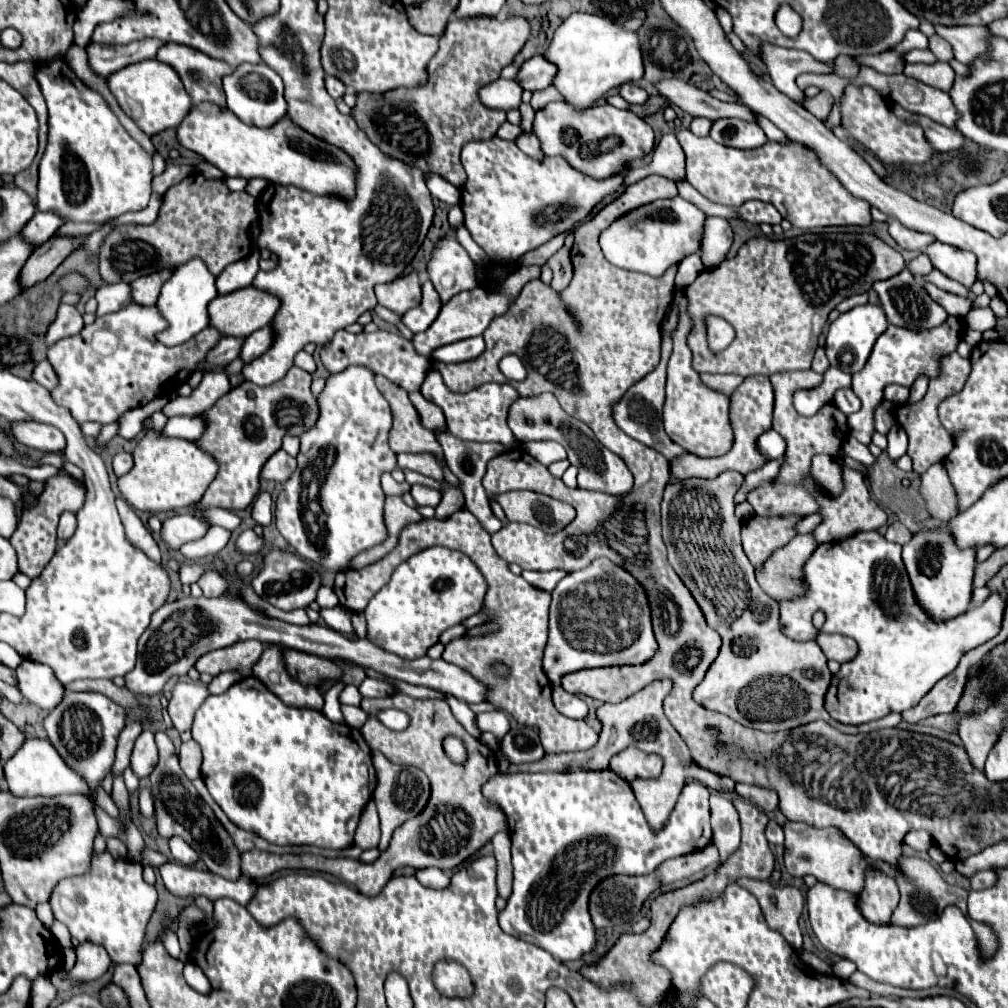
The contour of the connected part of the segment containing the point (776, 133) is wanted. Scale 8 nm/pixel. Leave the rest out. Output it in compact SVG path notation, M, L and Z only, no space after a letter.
M754 114L756 116L756 120L758 120L758 126L764 130L764 134L768 136L768 140L774 140L774 142L782 142L784 140L784 134L768 120L768 118L764 118L764 116L760 116L760 114Z

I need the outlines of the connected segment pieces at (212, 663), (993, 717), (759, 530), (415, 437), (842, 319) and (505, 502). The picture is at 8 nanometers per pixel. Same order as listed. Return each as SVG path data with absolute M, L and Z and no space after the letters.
M244 640L240 644L232 644L232 648L220 648L216 652L208 652L200 656L196 668L198 672L208 672L212 676L226 670L238 670L250 676L252 666L258 662L262 650L264 644L260 640Z
M988 708L988 712L982 712L980 716L962 716L958 734L962 738L962 744L966 746L972 762L976 768L982 770L986 756L990 748L996 744L996 734L1000 732L1000 710Z
M750 516L742 522L742 548L756 570L762 568L764 560L768 560L768 556L772 556L774 550L782 548L798 534L796 524L800 520L800 516L788 516L786 520L780 520L776 516Z
M380 374L374 378L374 382L376 382L380 394L388 400L388 404L392 408L392 416L394 416L394 424L390 430L390 448L396 454L400 454L400 452L434 454L436 460L444 468L444 480L458 484L458 478L450 472L450 468L446 466L446 462L442 458L442 448L440 448L436 436L420 424L420 416L418 416L416 408L412 406L412 402L408 400L408 392L404 392L402 388L398 388L396 384L392 384L390 380L386 380Z
M862 304L862 306L852 308L850 312L840 314L830 324L830 330L828 330L828 336L826 336L826 356L828 356L830 364L838 366L840 370L844 370L848 374L860 372L864 368L870 352L872 352L872 346L874 346L876 338L886 328L888 328L888 322L886 322L884 310L876 304Z
M514 490L506 494L498 494L496 500L506 512L510 522L532 524L544 532L560 532L566 524L574 520L572 506L566 502L552 500L538 492Z

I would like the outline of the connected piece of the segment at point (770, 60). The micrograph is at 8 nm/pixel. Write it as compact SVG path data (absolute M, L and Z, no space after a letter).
M762 46L762 60L768 66L772 84L784 92L795 102L801 102L801 93L796 93L796 76L804 72L812 74L832 74L834 62L818 62L808 52L778 48L778 46Z

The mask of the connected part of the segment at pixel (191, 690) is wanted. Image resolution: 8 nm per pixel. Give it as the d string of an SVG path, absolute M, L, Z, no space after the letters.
M178 682L174 686L174 692L172 692L172 698L168 704L168 714L178 732L192 728L194 712L208 698L208 694L210 694L208 686L202 682L190 682L190 684Z

